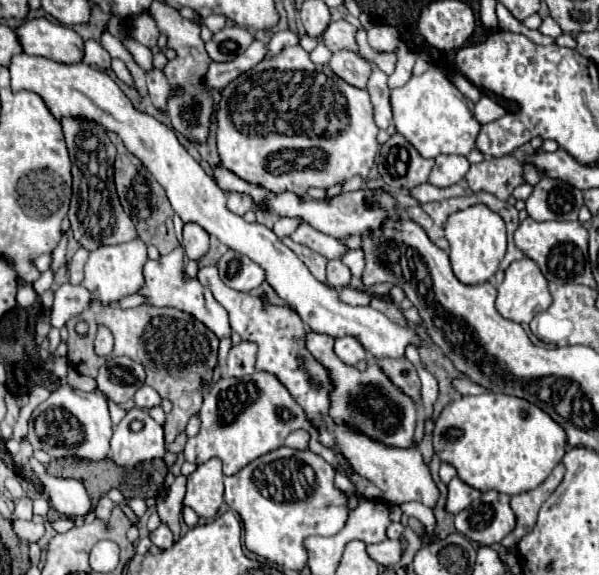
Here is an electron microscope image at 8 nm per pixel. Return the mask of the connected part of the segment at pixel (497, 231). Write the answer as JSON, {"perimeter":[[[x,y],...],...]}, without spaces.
{"perimeter":[[[471,205],[467,209],[461,209],[449,215],[445,223],[445,239],[451,245],[449,259],[453,265],[453,273],[461,283],[467,283],[467,285],[491,281],[507,251],[505,223],[487,205]]]}

